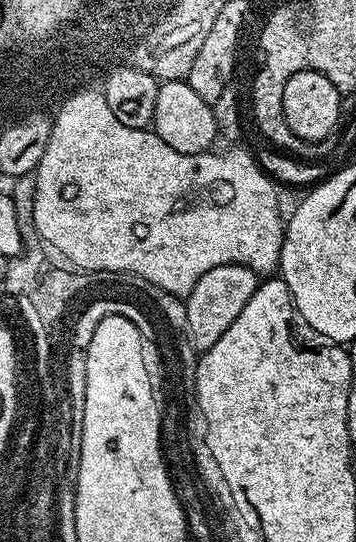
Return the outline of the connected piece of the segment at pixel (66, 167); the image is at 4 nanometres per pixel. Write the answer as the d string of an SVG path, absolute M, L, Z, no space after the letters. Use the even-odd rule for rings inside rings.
M86 89L76 90L75 96L71 97L68 101L64 101L57 108L58 116L55 114L52 119L52 133L48 137L48 149L44 149L44 157L40 157L38 168L32 172L34 176L34 221L35 229L42 235L48 235L50 239L54 239L58 243L58 247L63 247L69 254L75 257L80 257L81 263L88 265L132 265L134 268L139 269L140 273L148 273L155 281L161 284L163 291L172 293L179 297L185 297L192 293L192 289L196 285L196 281L200 281L200 277L204 277L204 273L208 273L208 269L216 269L216 265L228 265L229 263L242 263L246 267L251 267L253 271L259 273L274 273L278 271L278 262L280 261L280 253L282 252L282 236L284 234L284 218L277 209L277 195L279 188L276 186L273 179L263 171L258 163L257 158L253 154L250 155L246 151L241 151L238 145L231 146L231 151L226 151L223 155L214 155L213 150L204 151L199 155L189 155L188 153L176 153L176 149L172 149L172 145L167 145L163 139L158 136L153 129L145 127L129 127L124 125L115 115L112 114L112 109L108 109L108 101L102 96L101 90L94 89L94 91L83 91Z

